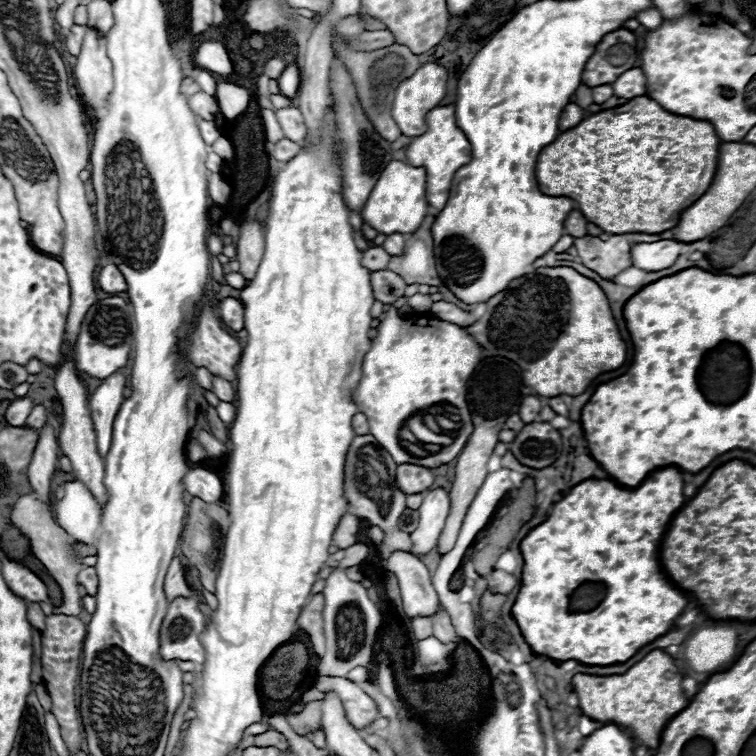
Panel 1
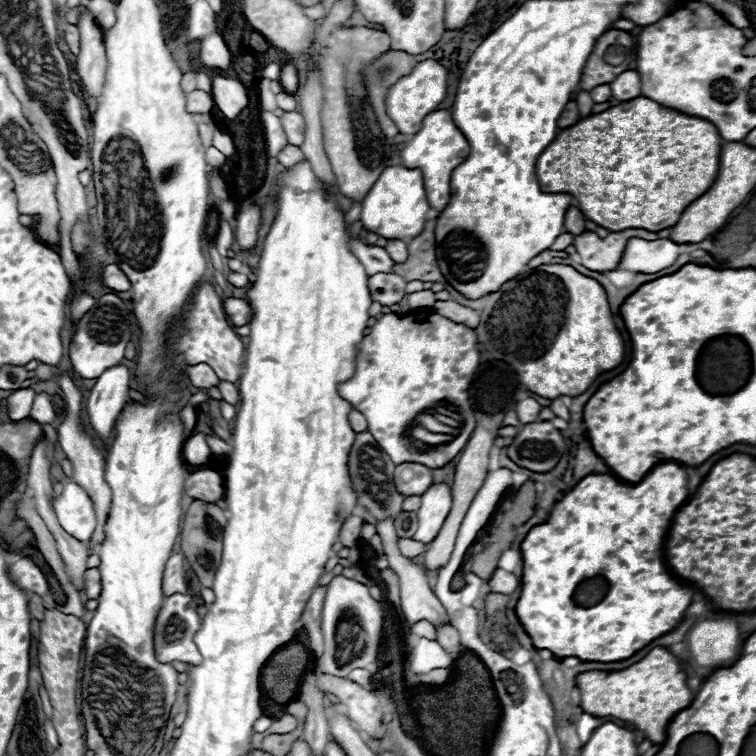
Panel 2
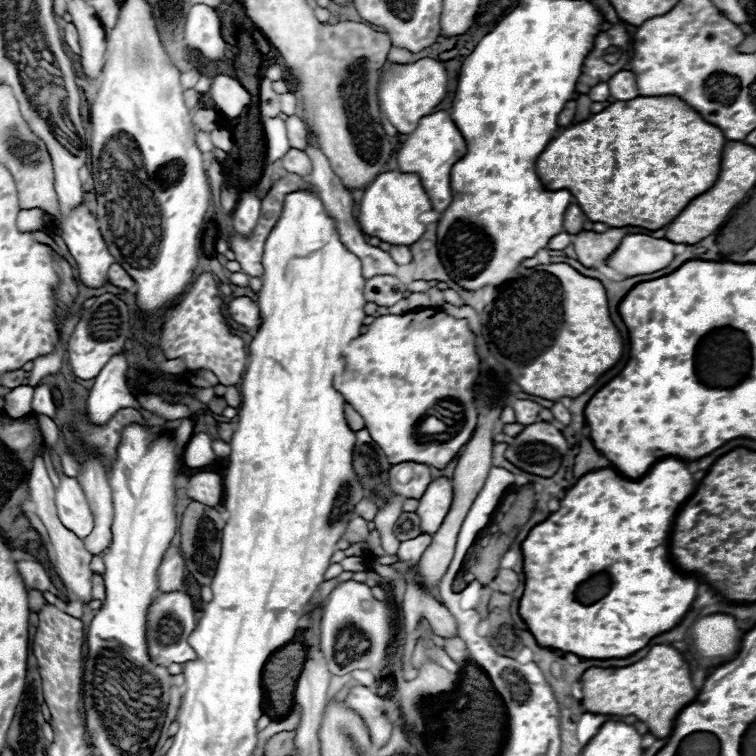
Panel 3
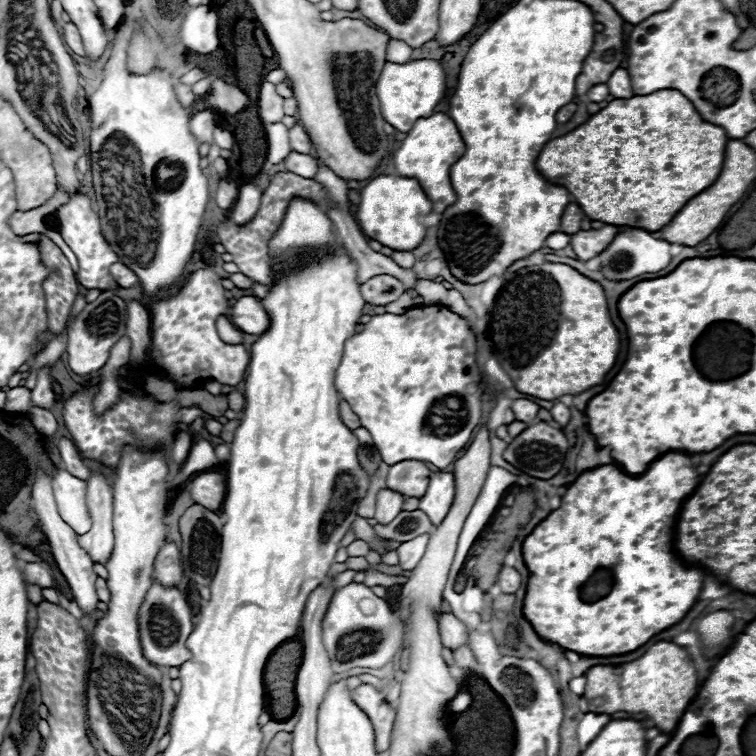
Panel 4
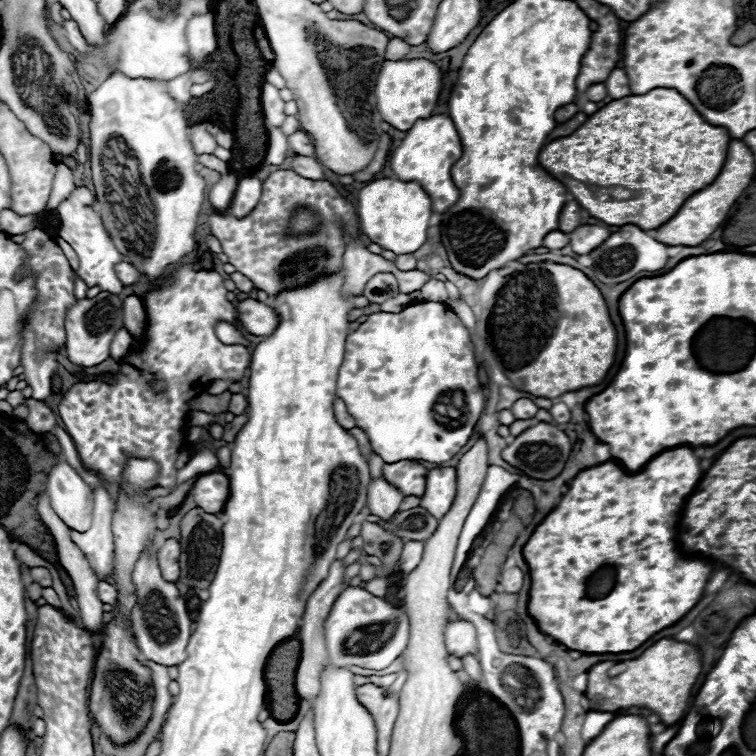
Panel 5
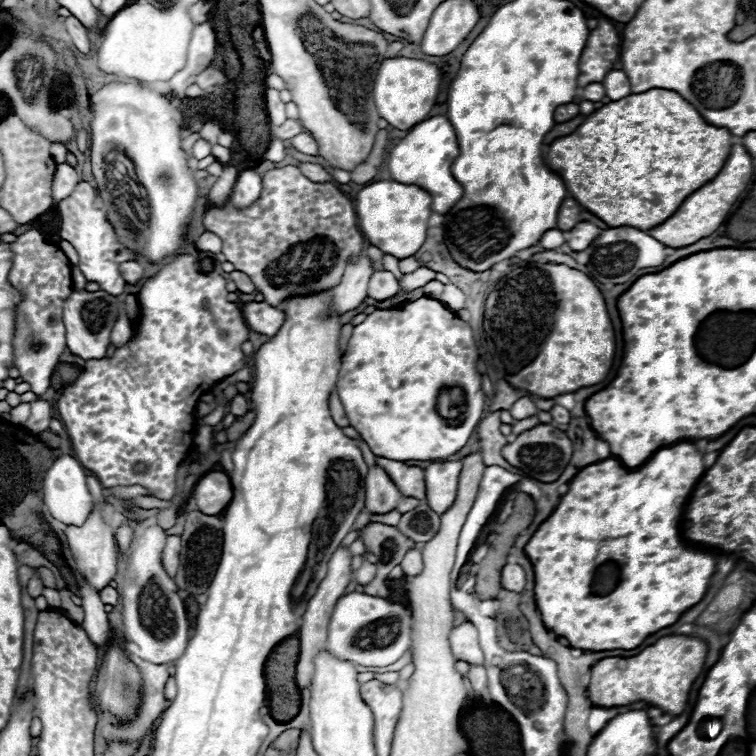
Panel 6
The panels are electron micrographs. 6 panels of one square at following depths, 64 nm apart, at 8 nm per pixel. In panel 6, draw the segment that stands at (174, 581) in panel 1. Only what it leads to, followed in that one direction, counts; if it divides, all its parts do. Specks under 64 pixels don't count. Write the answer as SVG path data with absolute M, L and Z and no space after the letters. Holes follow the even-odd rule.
M168 536L162 552L162 564L172 578L176 576L176 570L178 570L178 554L180 554L180 536Z

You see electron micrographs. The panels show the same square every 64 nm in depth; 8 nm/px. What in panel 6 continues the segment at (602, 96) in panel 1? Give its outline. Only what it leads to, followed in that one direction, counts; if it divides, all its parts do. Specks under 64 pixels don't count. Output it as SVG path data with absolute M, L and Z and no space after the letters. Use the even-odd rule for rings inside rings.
M592 82L592 84L584 86L584 88L580 90L580 94L582 94L582 98L584 98L584 100L592 100L592 102L596 102L596 100L602 100L602 98L606 96L606 92L604 92L604 86L602 86L600 82Z

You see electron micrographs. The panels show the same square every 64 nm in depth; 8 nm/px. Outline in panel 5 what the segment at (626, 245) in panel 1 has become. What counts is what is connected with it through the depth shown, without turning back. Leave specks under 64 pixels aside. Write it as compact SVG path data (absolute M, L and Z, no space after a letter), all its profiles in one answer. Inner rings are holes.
M582 224L578 226L572 234L568 234L570 238L570 246L576 254L588 254L592 252L596 246L600 246L606 238L610 236L610 230L608 228L602 228L602 226L588 226L588 224Z

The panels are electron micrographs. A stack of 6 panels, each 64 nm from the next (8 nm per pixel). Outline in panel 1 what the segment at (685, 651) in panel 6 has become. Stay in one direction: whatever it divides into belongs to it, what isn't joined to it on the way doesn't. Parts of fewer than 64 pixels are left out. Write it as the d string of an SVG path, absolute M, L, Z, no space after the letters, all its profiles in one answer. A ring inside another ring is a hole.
M652 650L624 674L576 674L572 678L572 688L578 694L582 714L600 722L620 722L630 726L632 734L648 748L660 746L660 736L666 722L688 706L688 698L682 690L682 674L678 672L672 656L664 650Z

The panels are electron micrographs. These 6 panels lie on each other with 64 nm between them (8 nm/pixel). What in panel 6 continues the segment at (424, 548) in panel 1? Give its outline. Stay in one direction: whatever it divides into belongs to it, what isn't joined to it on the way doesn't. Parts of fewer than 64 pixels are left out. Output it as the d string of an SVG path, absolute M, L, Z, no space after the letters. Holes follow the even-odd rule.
M462 460L430 462L424 468L426 504L432 510L436 510L436 514L444 514L452 506L456 498L460 470L462 470Z

